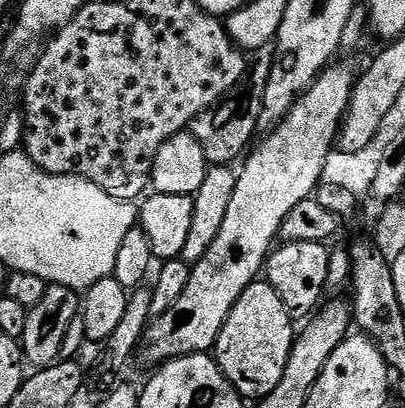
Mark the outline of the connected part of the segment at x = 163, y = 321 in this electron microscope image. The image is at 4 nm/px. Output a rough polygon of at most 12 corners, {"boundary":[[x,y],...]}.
{"boundary":[[327,66],[245,156],[216,241],[140,355],[213,352],[284,217],[323,182],[356,82]]}

